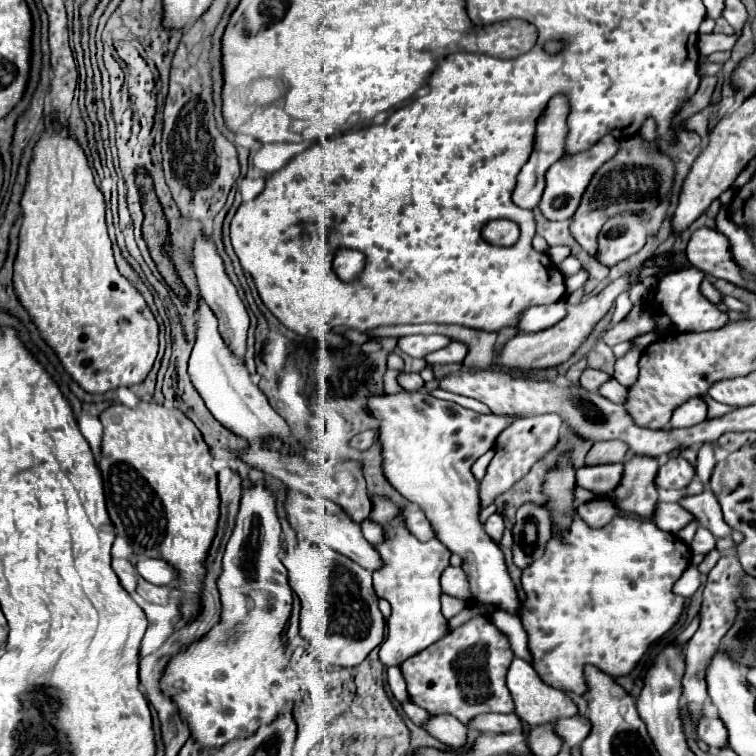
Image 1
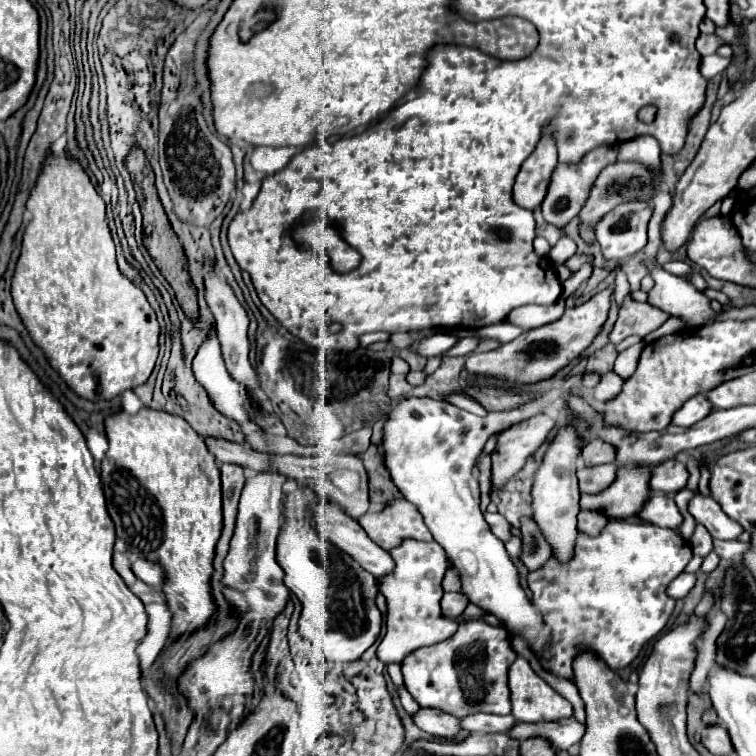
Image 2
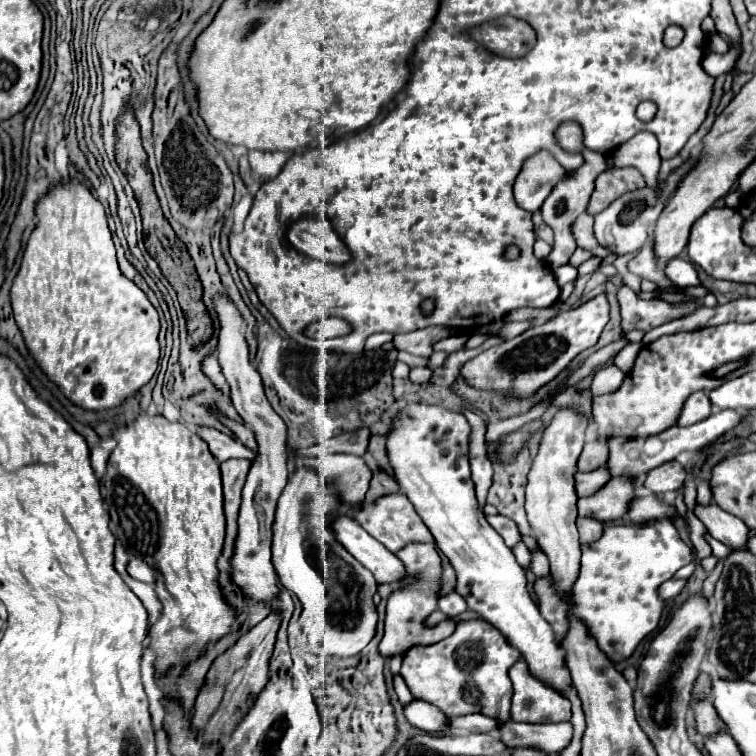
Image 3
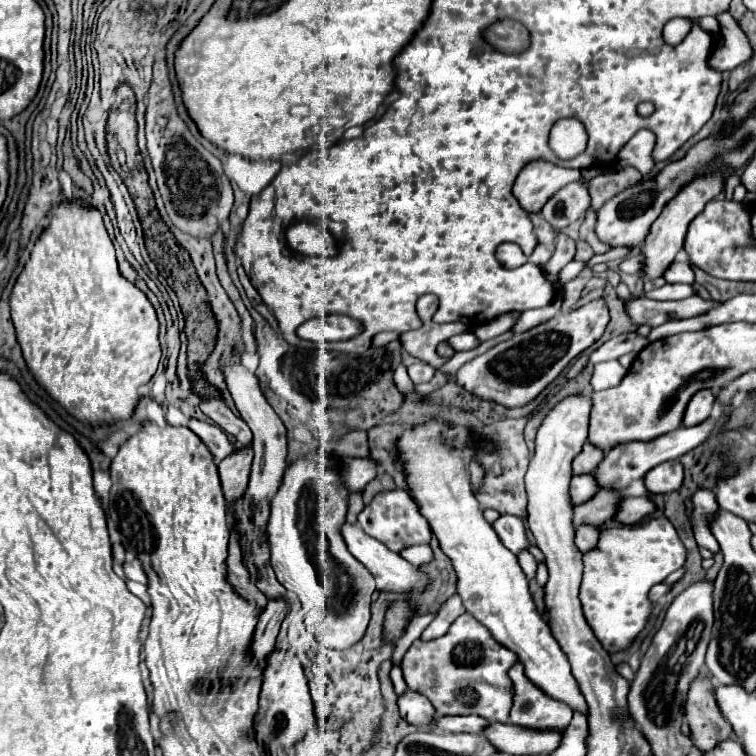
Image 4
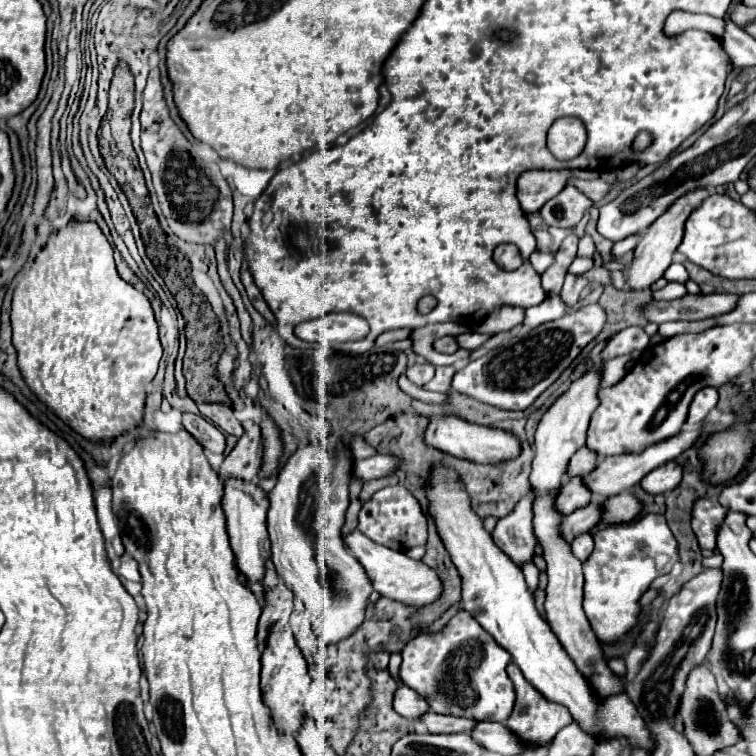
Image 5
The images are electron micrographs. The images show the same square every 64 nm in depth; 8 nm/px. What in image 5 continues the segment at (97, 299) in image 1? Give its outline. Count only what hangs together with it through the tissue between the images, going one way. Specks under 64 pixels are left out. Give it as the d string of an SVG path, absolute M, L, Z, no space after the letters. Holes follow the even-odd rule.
M70 220L64 228L56 230L48 244L38 252L38 256L34 258L36 262L30 264L28 272L24 274L24 278L18 282L14 296L12 296L12 342L18 348L18 366L22 370L22 376L26 380L26 384L32 388L32 392L46 402L66 424L70 424L76 432L80 432L84 438L90 440L100 440L100 442L110 442L114 436L130 432L132 428L138 426L138 422L142 420L142 412L144 412L144 386L148 386L152 382L152 378L156 376L158 370L158 362L162 358L162 346L158 340L158 324L154 318L154 310L150 306L150 300L136 290L132 284L124 282L118 272L116 272L116 264L114 264L114 250L110 246L110 242L106 240L106 236L102 234L100 226L96 222L80 222L80 220Z

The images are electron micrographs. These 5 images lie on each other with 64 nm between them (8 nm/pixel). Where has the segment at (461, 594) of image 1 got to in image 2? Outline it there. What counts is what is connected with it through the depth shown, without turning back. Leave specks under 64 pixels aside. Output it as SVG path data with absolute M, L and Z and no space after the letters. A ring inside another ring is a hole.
M448 568L442 581L444 592L461 592L460 574L456 568Z

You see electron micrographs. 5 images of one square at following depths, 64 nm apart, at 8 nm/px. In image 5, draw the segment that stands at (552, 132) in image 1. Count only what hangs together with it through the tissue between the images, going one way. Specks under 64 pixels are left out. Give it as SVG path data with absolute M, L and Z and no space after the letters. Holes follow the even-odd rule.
M526 170L516 184L516 196L526 214L538 212L550 198L554 198L570 178L584 178L586 170Z

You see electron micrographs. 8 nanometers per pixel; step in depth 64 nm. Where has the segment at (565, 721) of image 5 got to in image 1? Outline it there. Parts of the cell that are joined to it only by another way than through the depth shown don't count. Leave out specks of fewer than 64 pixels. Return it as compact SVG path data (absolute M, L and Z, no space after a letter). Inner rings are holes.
M520 658L512 660L510 670L508 670L508 678L506 678L506 686L508 686L508 690L510 690L512 698L514 698L516 714L530 728L554 722L554 720L564 718L564 716L576 716L578 714L578 706L574 704L574 700L568 694L564 694L560 690L554 690L554 688L546 686L542 680L538 680L536 670L526 660L520 660Z

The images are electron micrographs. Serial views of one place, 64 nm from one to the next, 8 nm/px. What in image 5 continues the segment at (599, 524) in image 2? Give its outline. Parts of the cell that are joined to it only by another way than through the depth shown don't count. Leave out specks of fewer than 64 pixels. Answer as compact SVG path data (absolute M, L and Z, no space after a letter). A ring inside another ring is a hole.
M580 534L580 536L576 536L574 538L574 542L572 542L572 550L576 552L576 556L584 562L586 558L588 558L588 554L594 550L594 538L592 538L592 534Z

